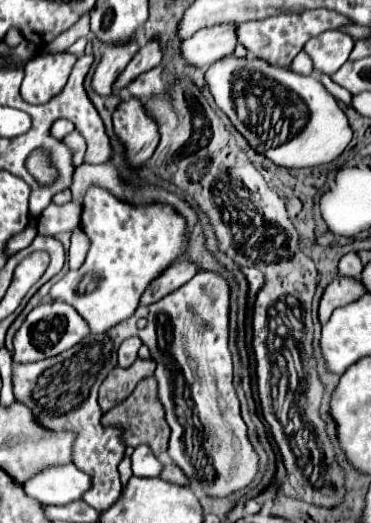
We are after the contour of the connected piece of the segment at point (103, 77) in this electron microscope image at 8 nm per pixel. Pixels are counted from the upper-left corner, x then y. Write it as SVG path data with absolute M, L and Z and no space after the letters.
M133 40L133 44L125 44L125 46L103 46L101 60L91 78L91 88L99 96L109 96L111 84L121 74L121 70L129 64L129 60L135 56L137 50L139 50L137 40Z

